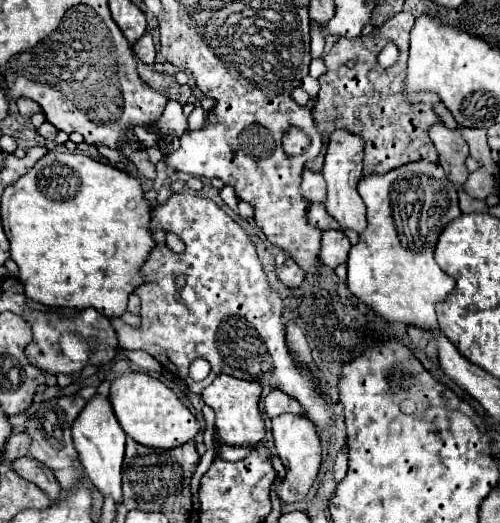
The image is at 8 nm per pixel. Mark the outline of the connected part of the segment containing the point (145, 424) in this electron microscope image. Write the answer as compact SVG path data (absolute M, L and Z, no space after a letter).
M128 371L116 377L110 387L110 401L120 427L140 445L172 449L192 441L200 431L200 423L190 413L190 409L176 397L176 393L168 385L146 373Z

